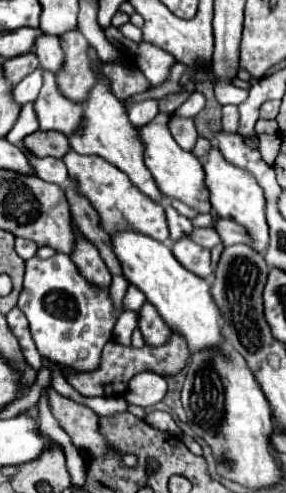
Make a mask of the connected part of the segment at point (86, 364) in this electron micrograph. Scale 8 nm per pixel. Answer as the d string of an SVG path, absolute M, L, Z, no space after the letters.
M54 254L48 260L26 260L18 308L30 322L30 332L42 358L66 364L74 370L94 370L98 366L100 352L110 340L116 316L110 306L108 290L90 286L66 254Z

